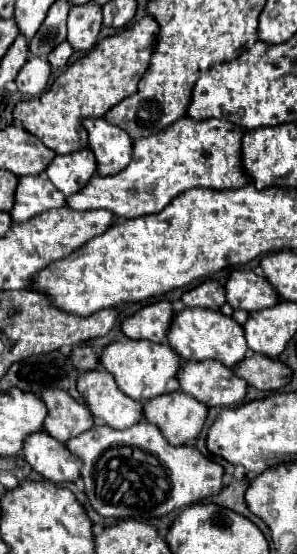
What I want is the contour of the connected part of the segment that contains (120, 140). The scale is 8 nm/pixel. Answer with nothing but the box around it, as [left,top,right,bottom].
[84,118,132,176]

